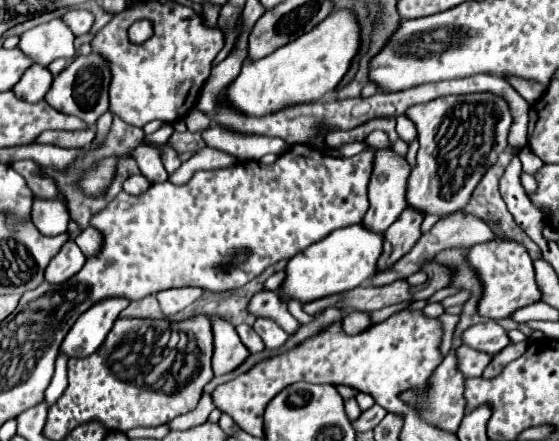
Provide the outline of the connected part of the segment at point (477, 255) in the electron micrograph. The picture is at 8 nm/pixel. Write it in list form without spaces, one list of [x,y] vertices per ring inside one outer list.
[[[494,235],[494,239],[486,243],[472,245],[466,253],[468,265],[480,279],[482,297],[478,301],[478,315],[486,319],[504,319],[518,307],[540,301],[540,289],[534,281],[534,267],[526,247],[514,239]]]

